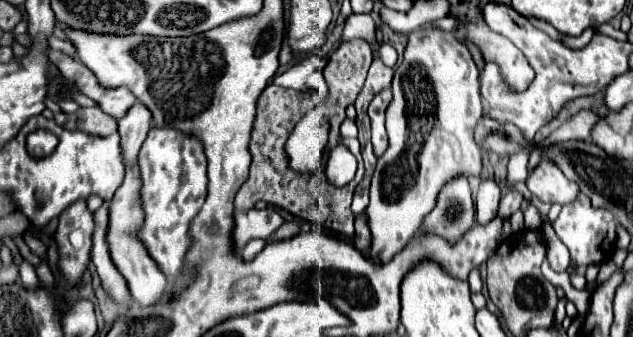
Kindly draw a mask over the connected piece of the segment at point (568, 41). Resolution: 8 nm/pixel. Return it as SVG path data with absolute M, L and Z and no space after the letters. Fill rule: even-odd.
M585 29L579 37L563 37L563 45L571 47L571 49L583 49L591 41L593 33L595 33L593 29Z

